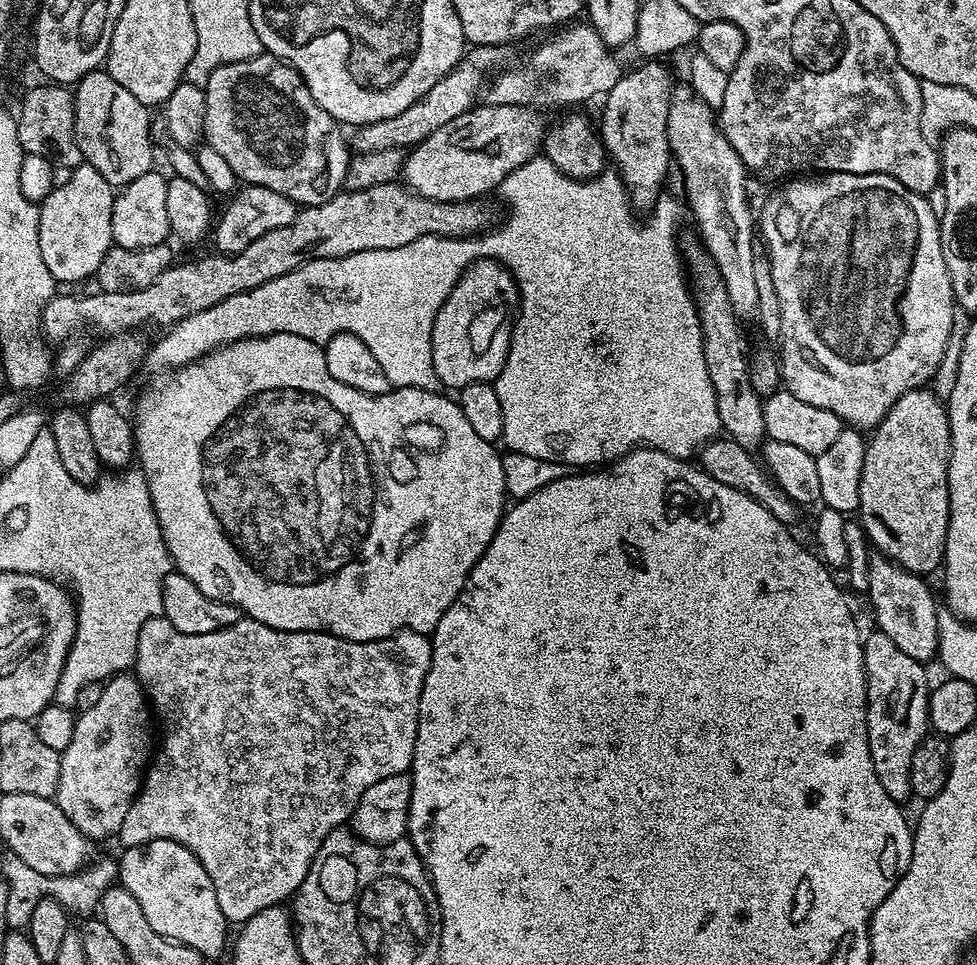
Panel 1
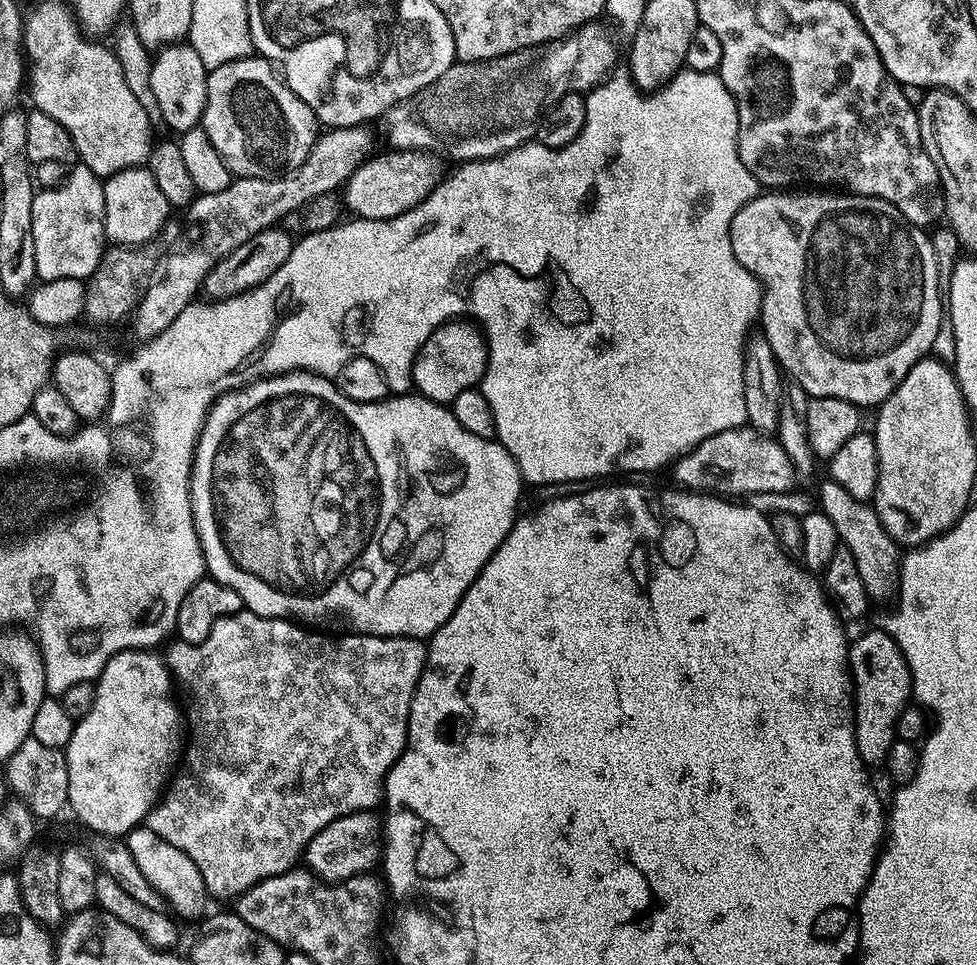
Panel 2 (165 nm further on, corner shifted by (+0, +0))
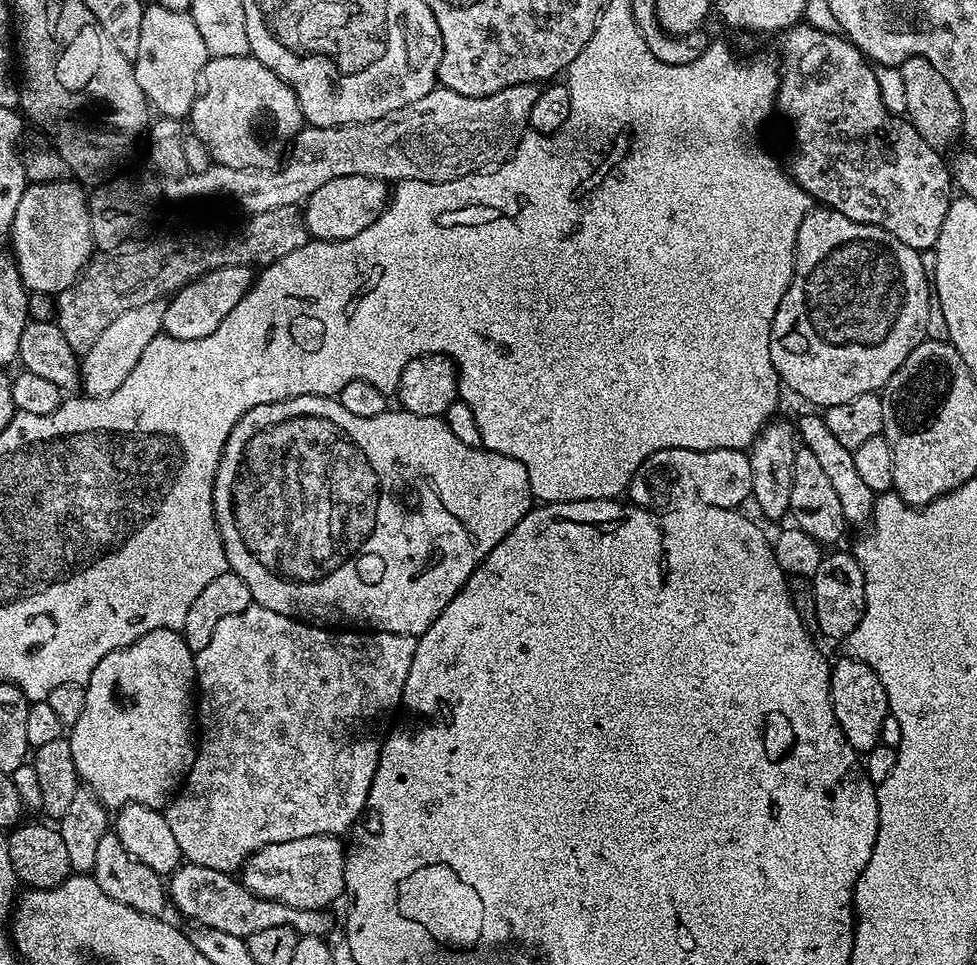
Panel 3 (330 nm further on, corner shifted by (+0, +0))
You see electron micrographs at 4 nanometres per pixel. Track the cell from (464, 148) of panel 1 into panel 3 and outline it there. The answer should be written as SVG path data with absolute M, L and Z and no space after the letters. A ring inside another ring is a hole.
M350 174L346 178L333 178L314 194L310 194L302 211L308 227L308 235L314 240L345 240L354 238L366 226L370 226L382 213L390 199L390 188L385 181L362 174Z

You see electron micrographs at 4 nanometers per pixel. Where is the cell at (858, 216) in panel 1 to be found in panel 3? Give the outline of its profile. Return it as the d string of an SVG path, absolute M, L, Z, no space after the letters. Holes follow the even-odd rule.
M823 206L813 207L802 218L802 226L796 239L796 272L792 276L790 286L774 314L774 322L770 330L770 362L774 362L774 370L780 376L783 387L797 392L804 400L817 404L820 410L830 406L838 406L838 402L850 402L850 398L858 398L858 394L879 393L884 383L906 362L906 358L927 337L927 322L930 308L934 301L934 292L930 287L930 272L922 264L921 253L917 249L906 246L906 242L898 242L894 234L890 234L882 226L874 226L866 222L854 222L854 218L846 218L846 214L838 214L838 210Z

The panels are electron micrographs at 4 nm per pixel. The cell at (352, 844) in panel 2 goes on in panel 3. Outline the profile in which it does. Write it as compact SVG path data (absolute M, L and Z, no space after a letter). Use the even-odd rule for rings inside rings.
M307 836L266 846L242 865L242 883L256 896L277 900L298 910L327 909L345 895L346 844L340 836Z

